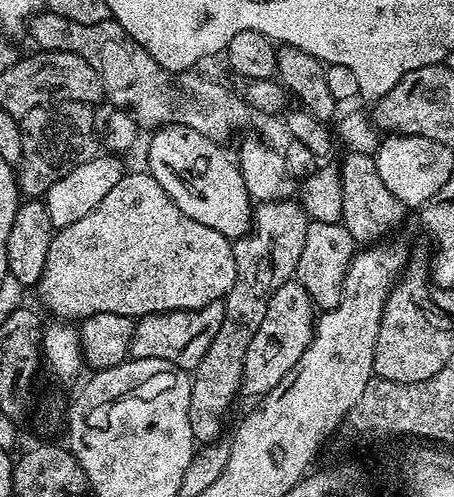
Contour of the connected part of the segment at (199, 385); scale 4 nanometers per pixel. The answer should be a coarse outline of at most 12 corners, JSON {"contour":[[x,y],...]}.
{"contour":[[260,203],[192,375],[190,429],[217,442],[272,294],[295,276],[309,215]]}

